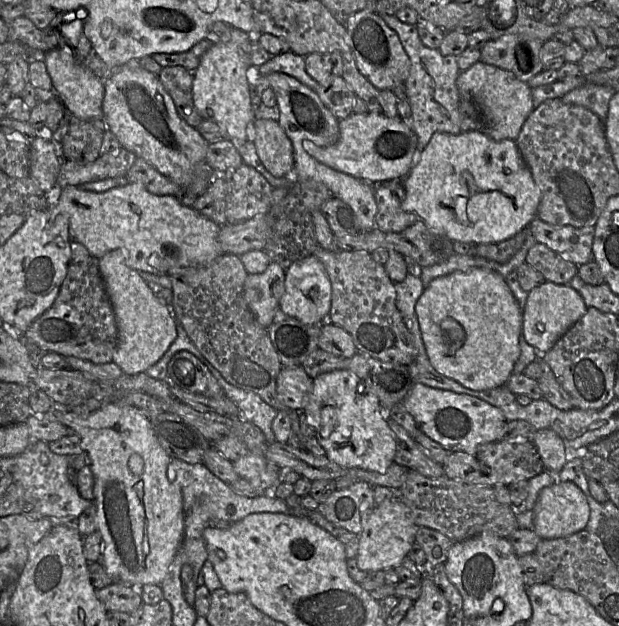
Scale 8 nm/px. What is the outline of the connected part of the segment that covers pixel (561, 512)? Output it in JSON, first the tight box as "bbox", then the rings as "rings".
{"bbox":[533,481,590,539],"rings":[[[557,481],[539,493],[534,512],[533,531],[542,539],[567,537],[585,530],[590,518],[590,508],[583,491],[573,482]]]}

